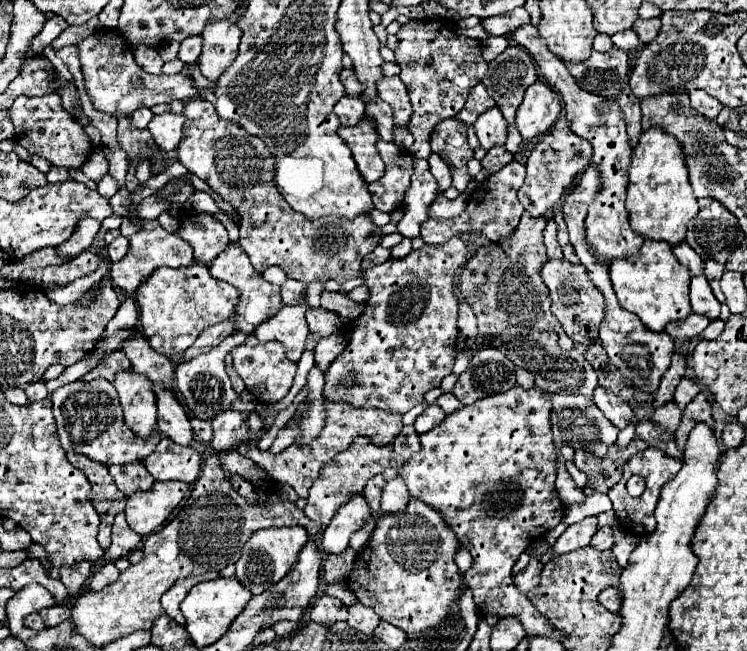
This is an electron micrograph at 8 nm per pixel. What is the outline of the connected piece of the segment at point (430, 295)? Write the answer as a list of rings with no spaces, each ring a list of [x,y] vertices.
[[[451,238],[447,240],[445,244],[439,244],[439,246],[433,246],[433,244],[425,244],[423,248],[419,250],[413,250],[407,258],[401,258],[401,260],[387,260],[385,264],[381,266],[373,266],[369,270],[365,270],[365,284],[369,286],[369,300],[367,300],[367,310],[355,319],[351,326],[346,329],[348,341],[347,348],[337,356],[337,360],[329,366],[329,372],[325,374],[325,398],[331,400],[331,402],[343,402],[343,404],[351,404],[351,406],[365,406],[365,408],[381,408],[381,410],[387,410],[387,412],[399,412],[399,414],[405,414],[409,412],[413,406],[421,404],[423,402],[423,396],[427,390],[435,388],[441,384],[441,380],[451,374],[453,370],[453,360],[455,360],[455,348],[457,348],[457,318],[458,318],[458,302],[456,297],[451,292],[451,280],[453,280],[453,274],[457,270],[459,264],[467,262],[469,260],[469,248],[463,240],[459,238]]]

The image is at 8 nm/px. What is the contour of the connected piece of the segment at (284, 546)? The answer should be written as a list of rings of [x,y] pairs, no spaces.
[[[271,526],[271,528],[265,528],[265,530],[257,530],[243,546],[241,550],[241,556],[237,560],[237,572],[235,572],[235,578],[251,592],[251,594],[261,594],[265,592],[269,586],[277,584],[289,570],[291,566],[295,564],[297,556],[299,556],[299,550],[305,546],[305,542],[309,540],[309,534],[303,526],[283,526],[283,528],[277,528],[277,526]]]

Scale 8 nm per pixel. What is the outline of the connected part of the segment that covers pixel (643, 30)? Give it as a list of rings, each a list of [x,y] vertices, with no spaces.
[[[651,18],[651,20],[635,20],[633,24],[633,30],[637,32],[641,44],[649,44],[655,40],[655,36],[659,34],[659,28],[661,28],[661,20],[659,18]]]

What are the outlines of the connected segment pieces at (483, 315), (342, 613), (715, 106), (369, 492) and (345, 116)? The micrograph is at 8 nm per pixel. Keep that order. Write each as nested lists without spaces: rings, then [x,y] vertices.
[[[525,212],[511,236],[503,238],[495,246],[479,248],[477,254],[469,260],[469,266],[461,276],[459,290],[463,296],[467,296],[467,302],[477,316],[481,336],[497,336],[507,326],[537,326],[539,330],[557,330],[559,346],[563,350],[573,348],[571,338],[559,326],[559,320],[551,314],[549,290],[539,276],[539,268],[547,260],[543,244],[545,224],[545,218],[531,218],[531,214]]]
[[[319,596],[311,604],[309,616],[311,616],[311,620],[327,626],[327,624],[333,624],[337,620],[347,620],[347,606],[337,598]]]
[[[691,90],[689,98],[691,98],[691,108],[709,120],[715,120],[723,108],[723,104],[719,100],[715,100],[711,94],[707,94],[703,90]]]
[[[375,476],[367,482],[363,496],[367,500],[367,504],[371,506],[371,518],[377,518],[379,510],[381,510],[381,490],[385,486],[385,478],[383,476]]]
[[[343,96],[335,104],[335,114],[341,120],[341,126],[357,126],[365,118],[365,104],[355,96]]]

